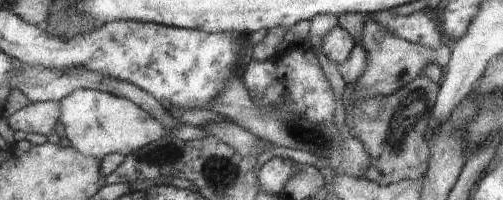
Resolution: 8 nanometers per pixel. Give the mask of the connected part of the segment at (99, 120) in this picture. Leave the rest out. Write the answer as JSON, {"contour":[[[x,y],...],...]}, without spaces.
{"contour":[[[94,89],[75,90],[61,101],[61,120],[68,140],[83,155],[103,159],[106,154],[119,152],[128,156],[131,152],[154,141],[166,137],[178,137],[178,140],[193,141],[208,135],[204,128],[192,125],[169,127],[151,117],[131,100],[120,98],[104,91]]]}

